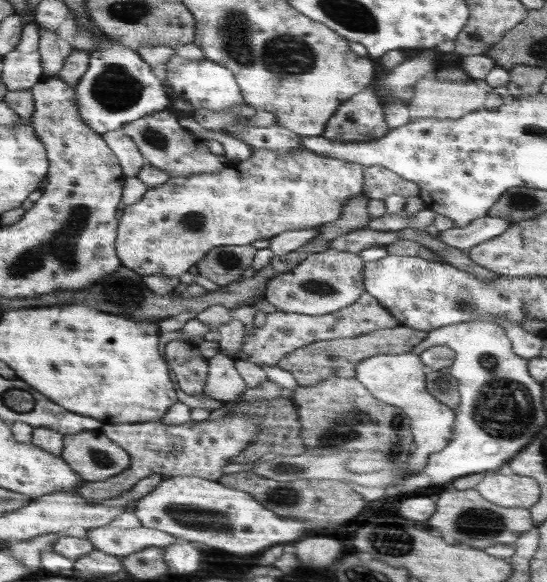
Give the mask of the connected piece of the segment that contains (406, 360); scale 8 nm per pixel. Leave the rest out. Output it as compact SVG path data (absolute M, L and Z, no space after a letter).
M377 354L365 358L355 368L355 378L369 389L369 392L391 406L397 406L405 412L411 422L410 429L417 444L415 456L429 459L429 454L441 452L453 434L455 410L435 399L425 390L425 378L429 368L421 362L418 354Z

